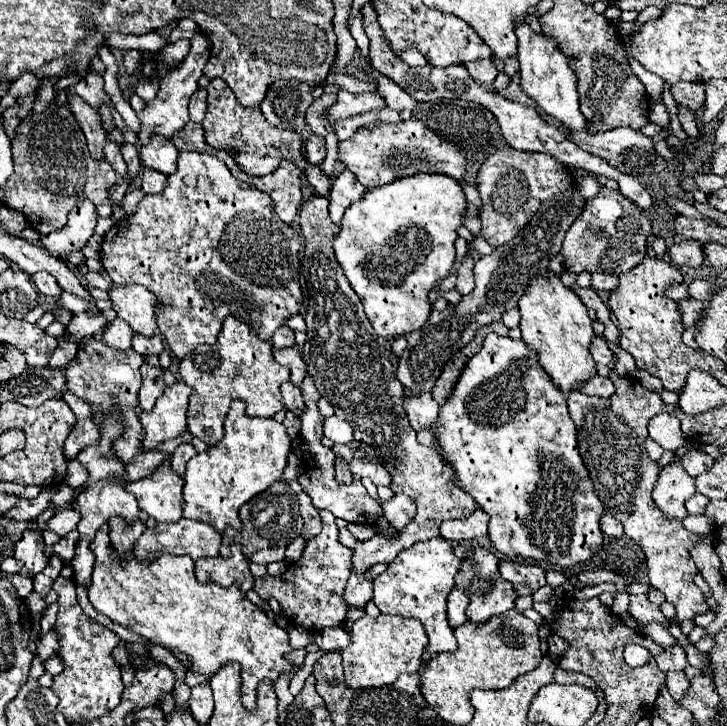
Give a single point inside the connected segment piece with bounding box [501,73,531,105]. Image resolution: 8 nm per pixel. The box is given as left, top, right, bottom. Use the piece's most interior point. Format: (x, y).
(513, 92)

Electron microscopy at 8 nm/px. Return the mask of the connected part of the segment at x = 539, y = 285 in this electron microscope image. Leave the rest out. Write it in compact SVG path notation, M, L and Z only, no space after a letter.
M553 273L537 277L537 281L531 283L527 287L527 293L523 293L523 297L519 299L519 311L523 341L537 351L541 367L561 393L571 393L597 375L597 363L593 361L589 351L595 333L587 315L587 307L571 289L561 283L559 277L555 277Z

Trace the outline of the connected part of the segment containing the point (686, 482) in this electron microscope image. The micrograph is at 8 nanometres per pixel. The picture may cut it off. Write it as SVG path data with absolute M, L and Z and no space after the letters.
M696 446L690 448L681 447L675 451L675 461L667 465L655 485L653 501L655 505L665 513L667 519L685 519L687 509L685 501L695 495L695 479L687 477L687 473L681 469L681 458L687 452L697 450Z

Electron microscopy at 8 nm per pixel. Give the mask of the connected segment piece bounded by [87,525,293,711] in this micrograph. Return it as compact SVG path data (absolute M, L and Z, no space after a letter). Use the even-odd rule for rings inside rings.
M107 525L99 529L91 541L91 549L97 557L87 591L93 607L113 623L137 633L143 641L187 655L191 671L207 679L229 661L237 661L241 665L241 703L245 709L257 709L259 683L275 683L281 673L293 671L293 663L285 659L291 651L287 631L253 605L237 585L223 589L213 583L199 583L191 557L163 555L151 563L127 555L127 559L121 561L111 549Z

